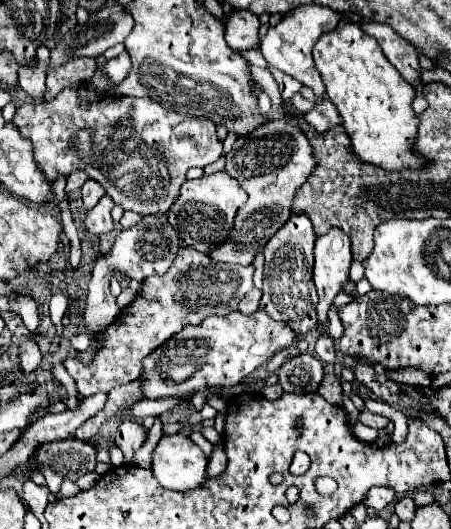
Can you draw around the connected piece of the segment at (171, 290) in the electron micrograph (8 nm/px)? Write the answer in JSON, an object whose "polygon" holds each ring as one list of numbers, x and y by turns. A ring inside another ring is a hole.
{"polygon":[[182,246,166,274,148,276,142,282,142,288,136,294,136,298,120,312,118,320,106,330,106,348,102,348,102,352,98,352,98,356,94,356,94,364,90,364,90,368,84,368,84,364,78,364,78,360,74,360,74,358,64,360,64,368,76,380,80,396,86,398,86,396,92,396,96,392,110,392,116,386,122,386,122,384,128,384,128,382,140,378,142,360,148,354,152,354,158,346,162,346,166,340,170,340,176,332,180,332,184,326,188,326,188,324,196,326,208,316,226,316,232,310,236,310,238,302,246,296,246,292,250,292,254,288,252,274,254,274,252,266,218,264,202,252]]}

